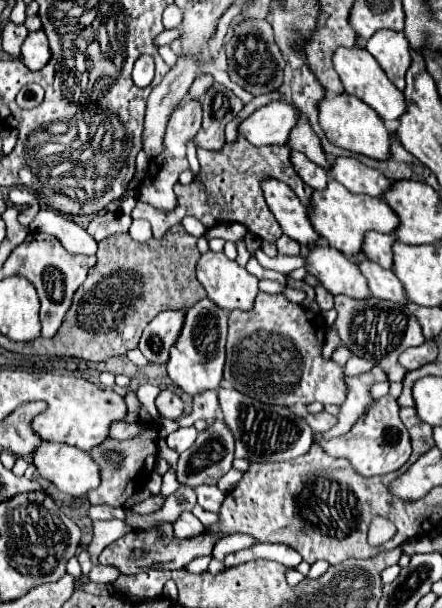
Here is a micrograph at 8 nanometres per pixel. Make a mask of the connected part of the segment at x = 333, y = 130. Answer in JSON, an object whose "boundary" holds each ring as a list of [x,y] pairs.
{"boundary":[[[347,92],[337,94],[337,96],[325,96],[319,102],[319,124],[329,138],[329,142],[355,152],[355,154],[365,154],[375,160],[383,160],[389,154],[389,132],[383,126],[383,120],[357,96],[351,96]]]}

